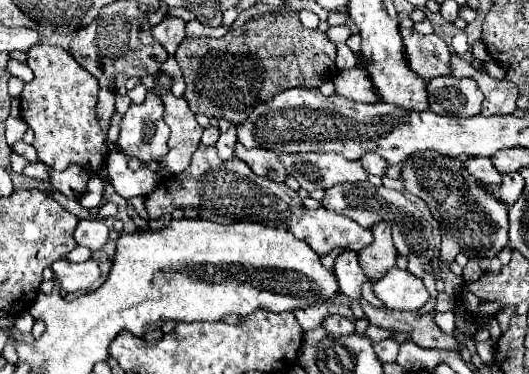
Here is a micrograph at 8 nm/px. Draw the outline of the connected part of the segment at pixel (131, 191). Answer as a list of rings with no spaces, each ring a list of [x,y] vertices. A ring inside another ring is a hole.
[[[113,153],[107,157],[107,171],[109,171],[109,181],[113,189],[125,199],[131,199],[137,195],[145,197],[159,183],[159,175],[153,173],[151,169],[131,171],[121,153]]]

